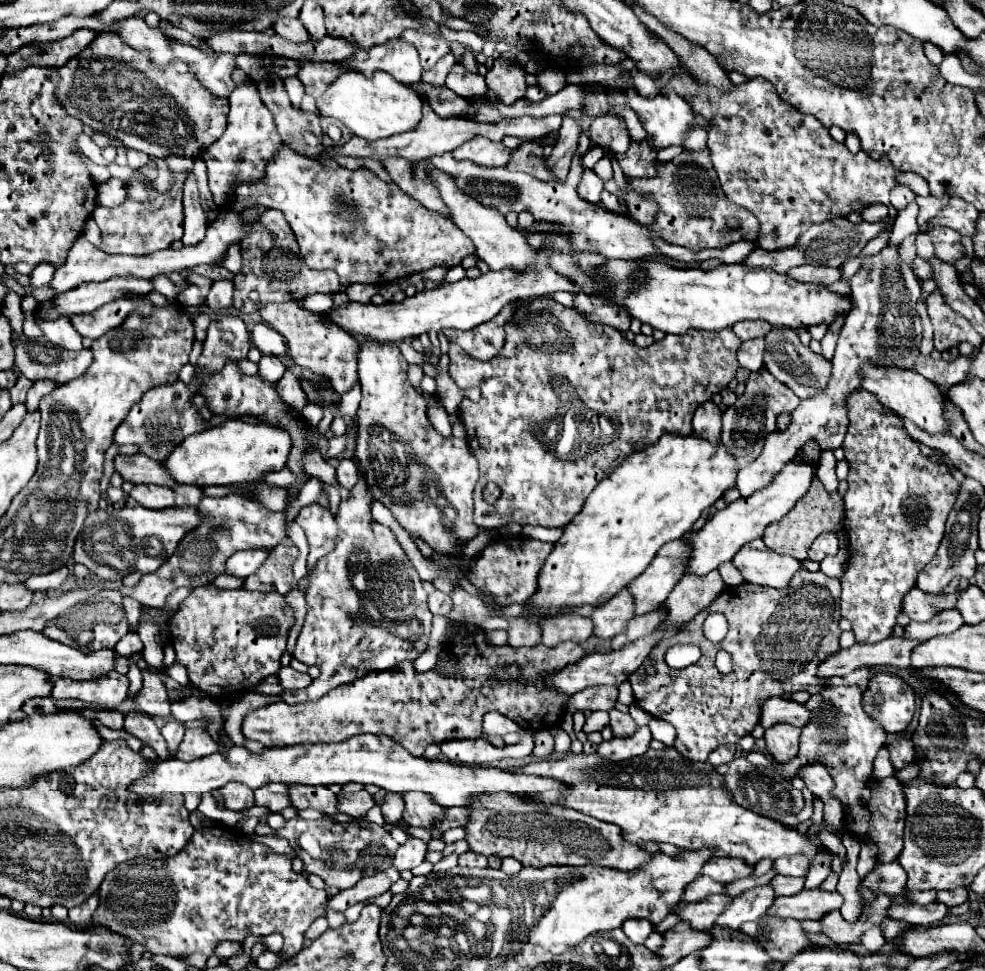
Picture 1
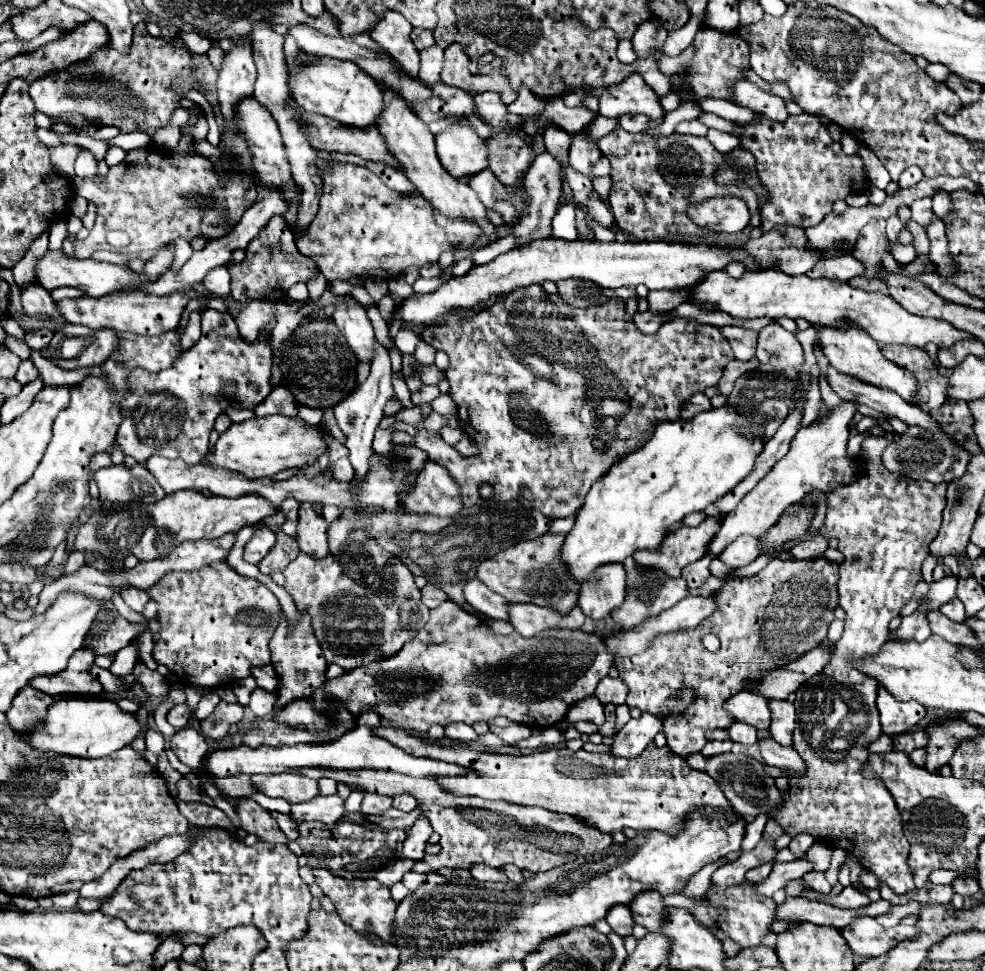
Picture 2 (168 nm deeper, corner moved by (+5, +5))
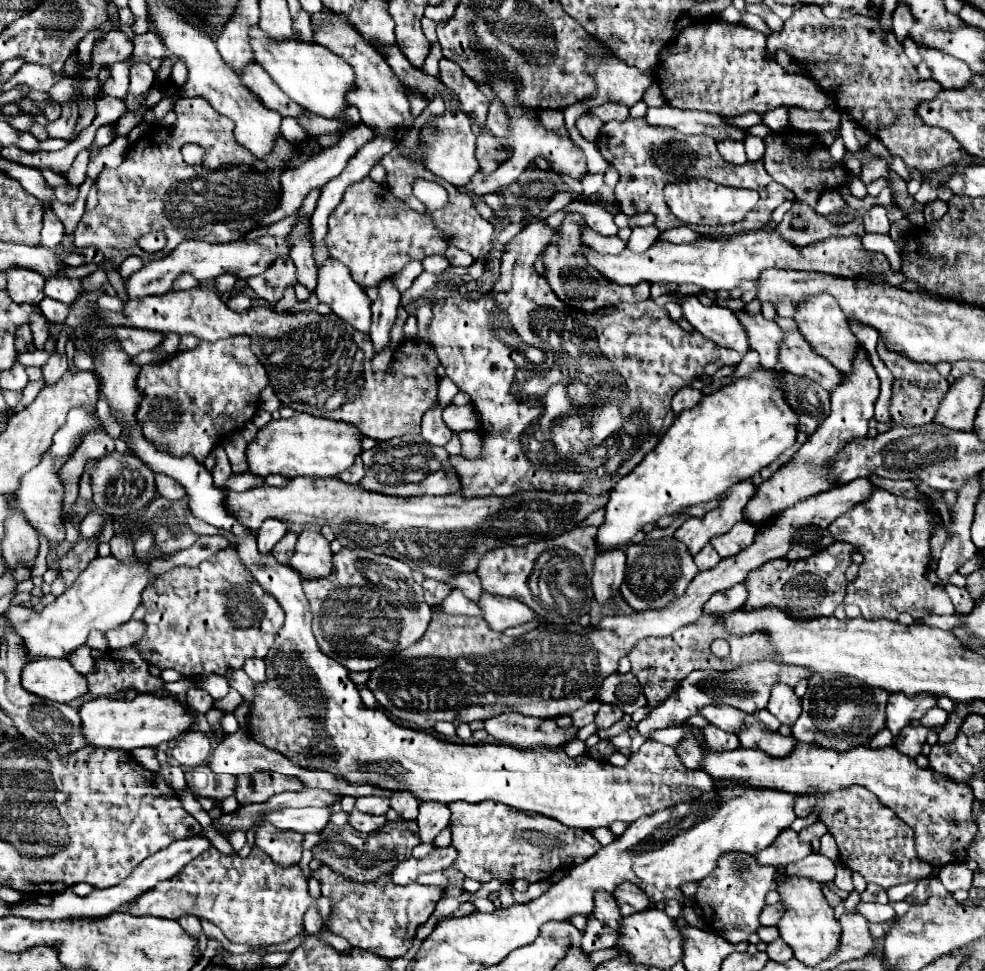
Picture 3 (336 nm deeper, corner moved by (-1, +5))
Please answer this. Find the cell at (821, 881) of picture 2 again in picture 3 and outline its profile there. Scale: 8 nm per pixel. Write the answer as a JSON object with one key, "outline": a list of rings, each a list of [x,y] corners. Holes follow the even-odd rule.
{"outline":[[[842,862],[836,864],[836,876],[834,876],[834,884],[844,890],[844,892],[850,892],[854,890],[852,886],[852,880],[850,880],[850,868],[846,868]]]}

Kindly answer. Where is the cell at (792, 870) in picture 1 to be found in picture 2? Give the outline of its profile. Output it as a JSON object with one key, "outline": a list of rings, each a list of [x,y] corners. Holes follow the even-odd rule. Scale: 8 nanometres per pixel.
{"outline":[[[800,832],[798,836],[792,838],[792,842],[790,842],[788,848],[790,848],[798,858],[802,858],[802,854],[804,854],[814,842],[816,842],[814,836],[810,836],[810,834],[806,834],[806,832]]]}

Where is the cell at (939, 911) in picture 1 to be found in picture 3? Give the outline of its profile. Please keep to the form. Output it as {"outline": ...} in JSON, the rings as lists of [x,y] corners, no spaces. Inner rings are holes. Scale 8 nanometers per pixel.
{"outline":[[[774,904],[774,906],[766,906],[764,912],[760,914],[760,924],[762,926],[776,926],[778,920],[784,916],[786,908],[782,904]]]}

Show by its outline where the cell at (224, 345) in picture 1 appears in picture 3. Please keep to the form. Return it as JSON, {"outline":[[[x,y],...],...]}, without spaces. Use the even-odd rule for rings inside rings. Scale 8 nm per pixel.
{"outline":[[[242,334],[216,342],[200,340],[194,350],[178,352],[160,364],[146,364],[140,368],[136,382],[142,400],[134,416],[136,422],[142,426],[144,438],[152,446],[160,448],[160,452],[166,452],[170,456],[194,456],[196,462],[202,464],[224,434],[242,428],[258,412],[260,392],[268,384],[268,374],[260,358],[252,352],[250,338]]]}

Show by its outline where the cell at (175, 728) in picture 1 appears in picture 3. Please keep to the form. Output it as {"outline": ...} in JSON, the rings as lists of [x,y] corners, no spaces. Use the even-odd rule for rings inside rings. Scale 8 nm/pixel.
{"outline":[[[190,688],[186,694],[186,706],[194,714],[206,714],[212,708],[212,702],[214,698],[200,688]]]}

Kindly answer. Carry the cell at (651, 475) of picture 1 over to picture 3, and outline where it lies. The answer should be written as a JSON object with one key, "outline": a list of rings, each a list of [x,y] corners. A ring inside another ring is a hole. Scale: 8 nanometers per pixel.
{"outline":[[[758,370],[736,382],[716,390],[714,394],[706,396],[704,404],[690,408],[676,416],[668,432],[662,436],[658,446],[644,456],[644,460],[626,474],[610,492],[606,504],[604,522],[598,526],[598,534],[594,544],[600,552],[624,548],[634,540],[636,534],[644,530],[646,524],[654,524],[660,516],[676,516],[688,510],[694,504],[708,502],[710,498],[720,498],[728,492],[734,484],[756,476],[762,468],[774,462],[786,448],[790,448],[796,440],[796,424],[798,418],[792,408],[784,402],[782,390],[776,386],[774,376],[770,370]]]}

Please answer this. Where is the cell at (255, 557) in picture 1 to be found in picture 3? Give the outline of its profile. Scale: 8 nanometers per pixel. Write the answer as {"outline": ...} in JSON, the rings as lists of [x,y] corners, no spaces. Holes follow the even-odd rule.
{"outline":[[[264,520],[260,526],[256,540],[258,540],[258,552],[260,554],[270,554],[274,544],[286,534],[286,524],[280,520]]]}

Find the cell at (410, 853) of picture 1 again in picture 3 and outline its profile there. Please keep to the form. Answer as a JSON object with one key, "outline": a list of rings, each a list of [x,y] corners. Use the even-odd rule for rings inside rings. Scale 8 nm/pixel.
{"outline":[[[420,804],[420,814],[416,818],[418,828],[420,828],[420,842],[422,844],[432,844],[434,838],[448,826],[448,806],[444,804]]]}

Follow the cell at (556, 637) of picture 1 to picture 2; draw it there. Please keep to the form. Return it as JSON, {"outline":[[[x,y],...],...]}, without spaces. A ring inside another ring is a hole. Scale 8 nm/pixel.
{"outline":[[[510,602],[510,624],[522,636],[538,636],[548,628],[582,628],[586,616],[576,606],[568,616],[560,616],[550,608],[542,608],[536,604],[514,604]]]}

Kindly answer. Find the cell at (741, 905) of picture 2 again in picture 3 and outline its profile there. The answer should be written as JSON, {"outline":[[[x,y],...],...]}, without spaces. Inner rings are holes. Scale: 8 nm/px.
{"outline":[[[722,856],[716,872],[712,872],[708,878],[704,878],[698,884],[698,892],[694,894],[696,904],[704,912],[706,924],[716,934],[724,936],[724,940],[728,940],[730,944],[748,942],[750,934],[754,934],[760,928],[760,912],[766,906],[766,894],[774,888],[774,872],[776,872],[776,868],[768,868],[768,866],[756,864],[756,858],[754,856]]]}

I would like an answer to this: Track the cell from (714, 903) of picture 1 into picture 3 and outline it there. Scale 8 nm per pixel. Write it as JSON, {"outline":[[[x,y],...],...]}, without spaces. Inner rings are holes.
{"outline":[[[628,882],[622,884],[620,888],[616,888],[614,898],[616,898],[618,904],[620,904],[622,916],[628,916],[628,914],[634,914],[634,912],[640,912],[640,910],[650,908],[650,898],[648,898],[648,894],[646,894],[642,888],[638,888],[638,886],[634,886],[634,884],[628,884]]]}

